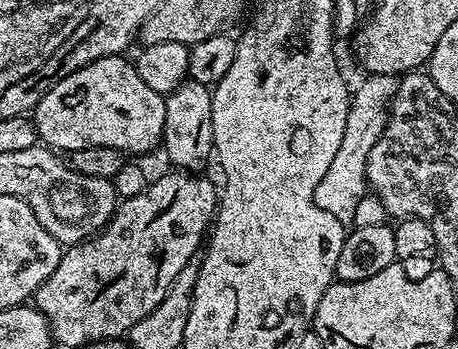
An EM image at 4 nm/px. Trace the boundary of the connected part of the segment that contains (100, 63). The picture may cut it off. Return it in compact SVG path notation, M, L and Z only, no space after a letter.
M125 56L97 59L50 86L33 107L31 121L38 139L57 152L102 146L119 150L126 156L137 156L133 154L145 154L156 146L158 149L165 123L165 98L159 92L151 92L151 88L139 80L136 65Z

